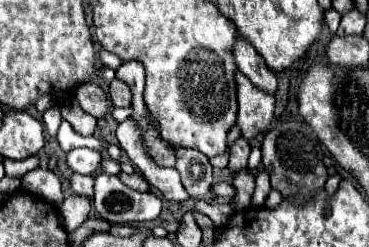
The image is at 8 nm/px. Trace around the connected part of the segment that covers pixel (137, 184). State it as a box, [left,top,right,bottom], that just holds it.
[117,172,148,191]

